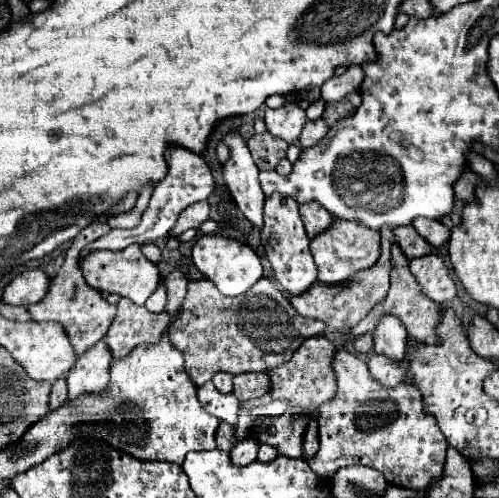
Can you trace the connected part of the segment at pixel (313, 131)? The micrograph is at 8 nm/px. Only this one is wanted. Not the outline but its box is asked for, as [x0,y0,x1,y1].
[300,119,328,149]

